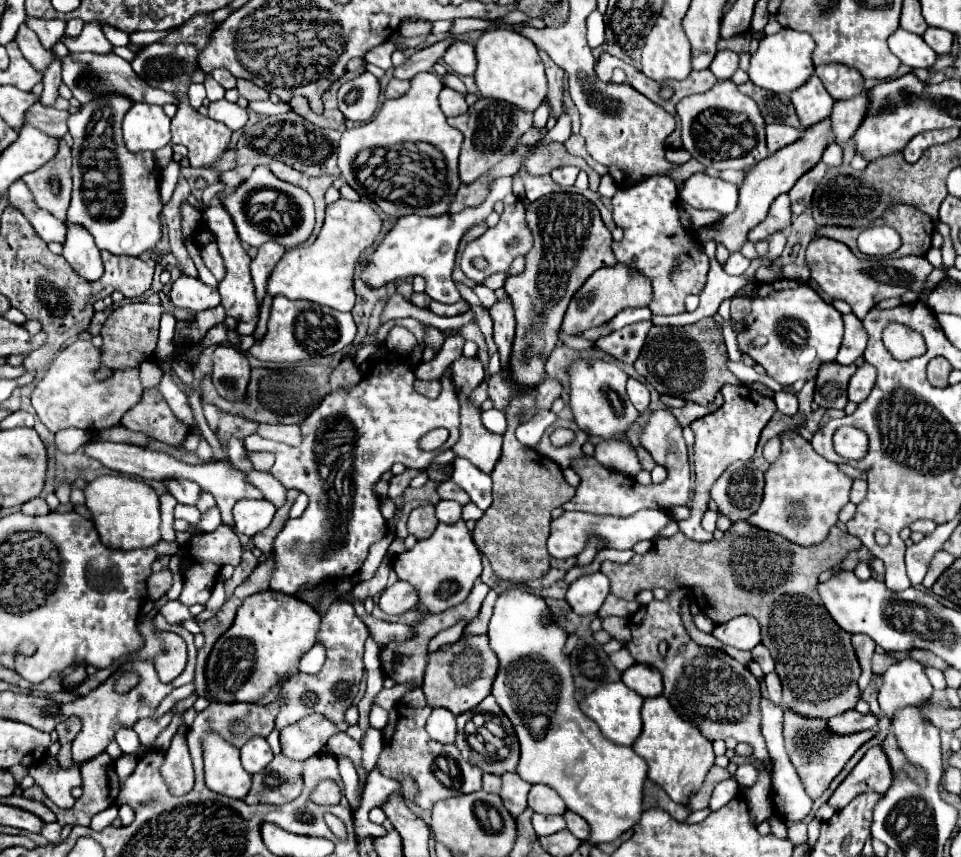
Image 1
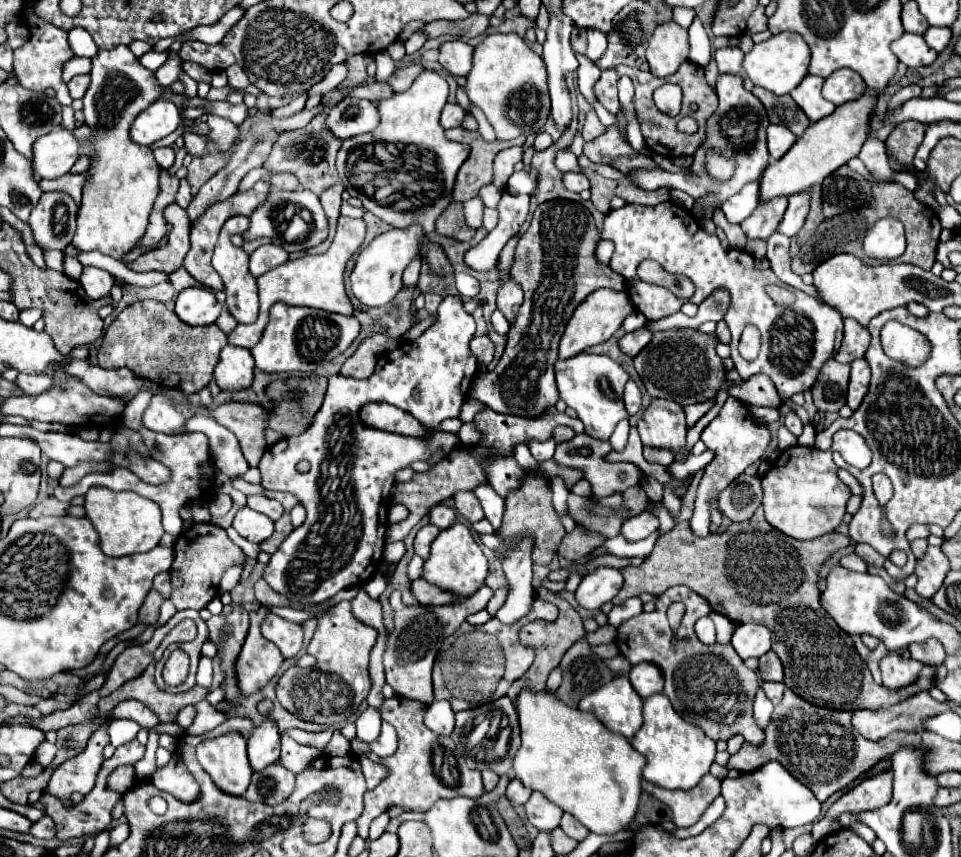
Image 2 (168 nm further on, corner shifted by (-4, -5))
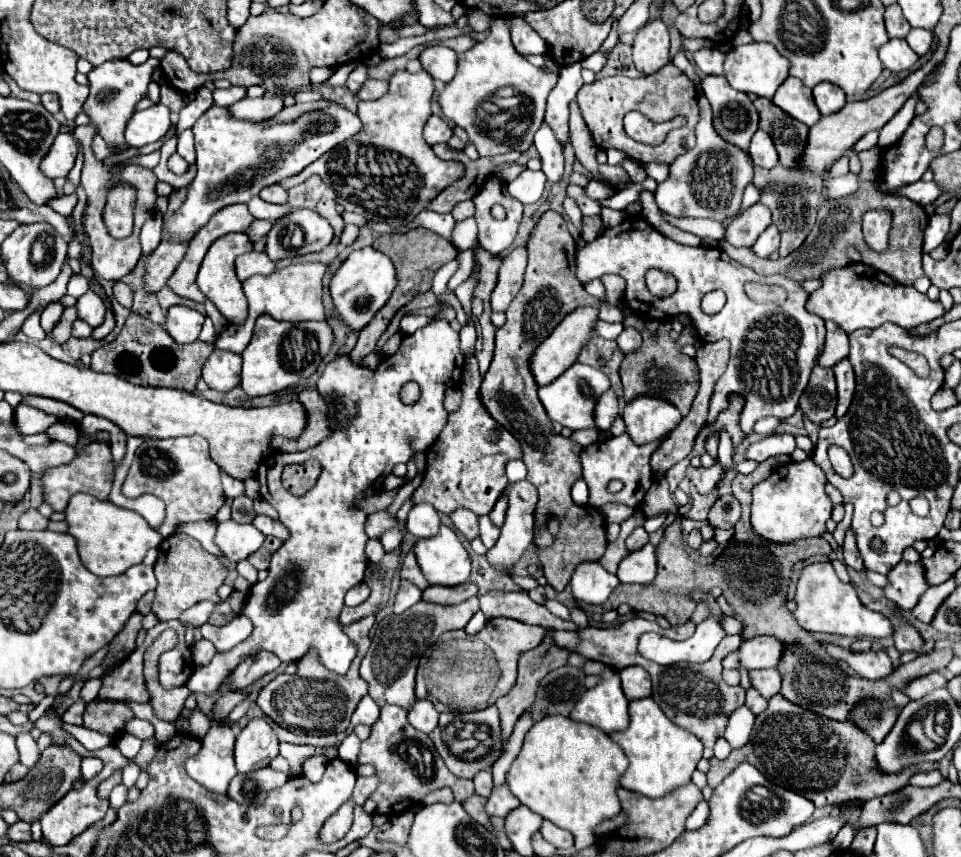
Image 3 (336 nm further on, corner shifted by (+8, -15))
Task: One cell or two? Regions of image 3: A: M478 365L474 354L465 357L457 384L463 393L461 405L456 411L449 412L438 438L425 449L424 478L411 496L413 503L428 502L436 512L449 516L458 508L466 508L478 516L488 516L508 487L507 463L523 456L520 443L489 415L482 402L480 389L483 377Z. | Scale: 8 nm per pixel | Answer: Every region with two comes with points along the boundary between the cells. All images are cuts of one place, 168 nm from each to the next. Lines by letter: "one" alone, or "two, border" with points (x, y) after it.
A: one

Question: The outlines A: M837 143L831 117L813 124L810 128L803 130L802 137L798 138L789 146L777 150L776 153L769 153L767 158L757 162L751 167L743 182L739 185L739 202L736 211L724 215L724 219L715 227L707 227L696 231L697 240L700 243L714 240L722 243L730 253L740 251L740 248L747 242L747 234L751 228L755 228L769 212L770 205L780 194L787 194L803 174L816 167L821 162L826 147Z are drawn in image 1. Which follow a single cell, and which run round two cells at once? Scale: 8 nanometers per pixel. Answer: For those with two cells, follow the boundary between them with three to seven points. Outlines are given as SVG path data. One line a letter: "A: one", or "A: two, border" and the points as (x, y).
A: one

